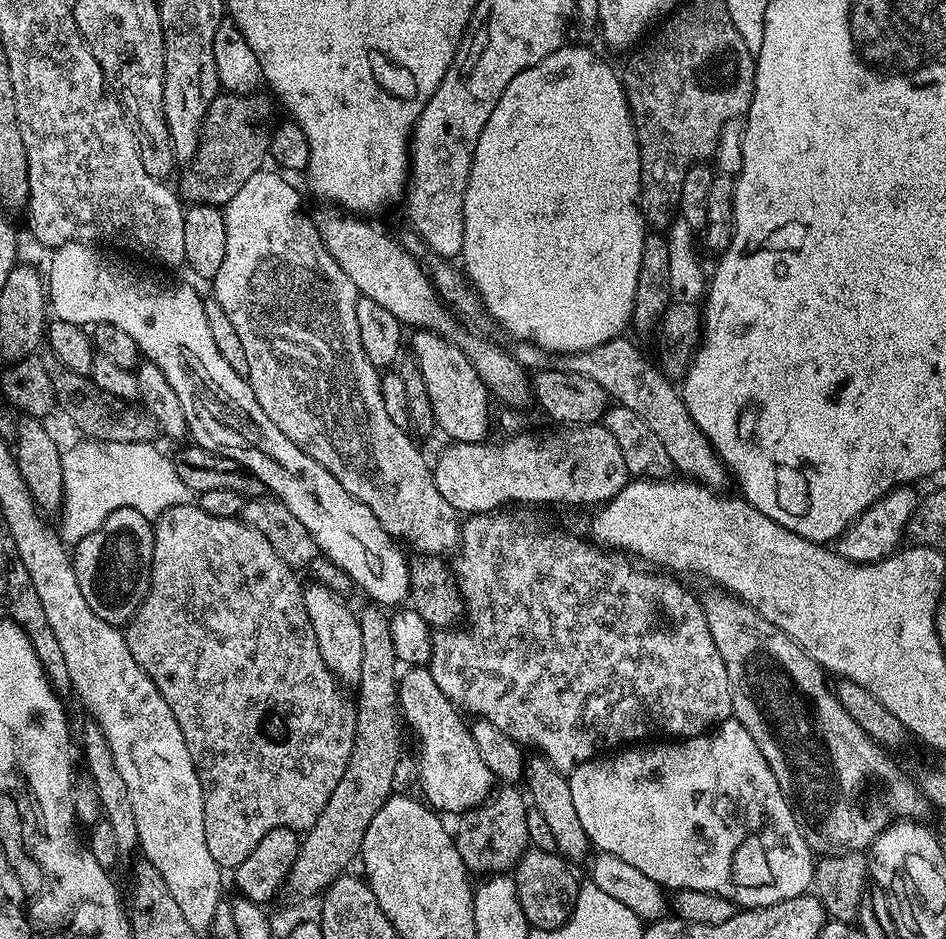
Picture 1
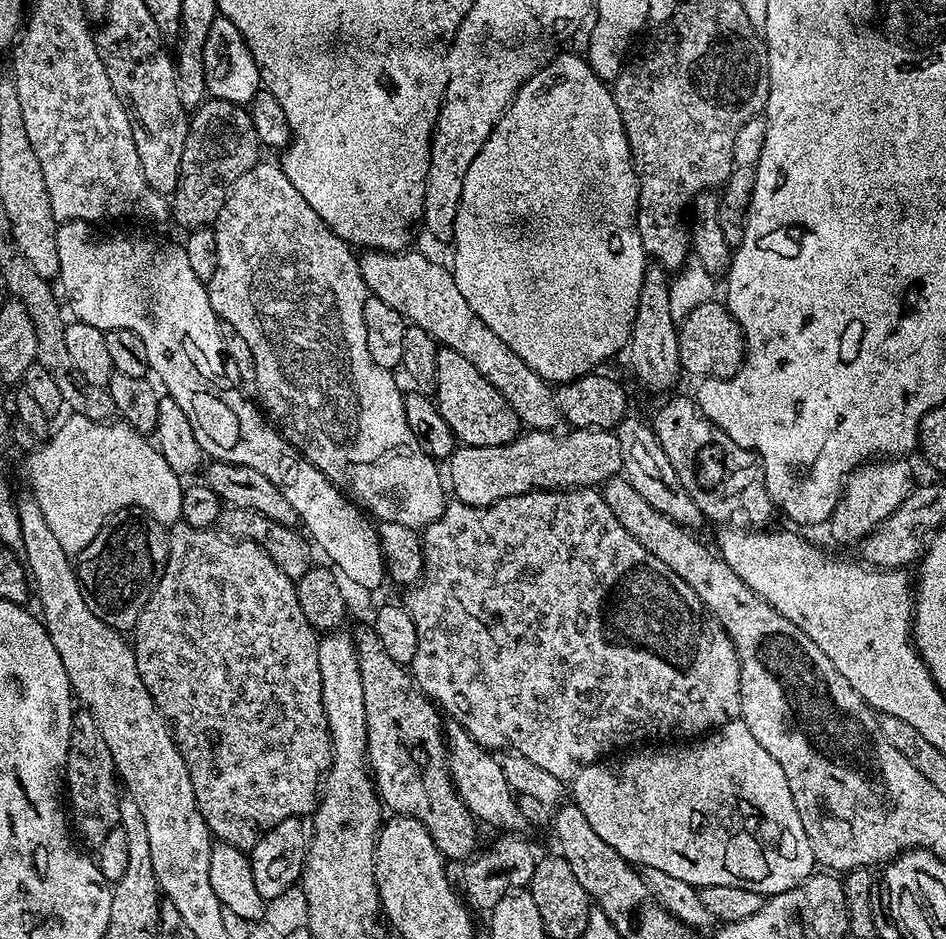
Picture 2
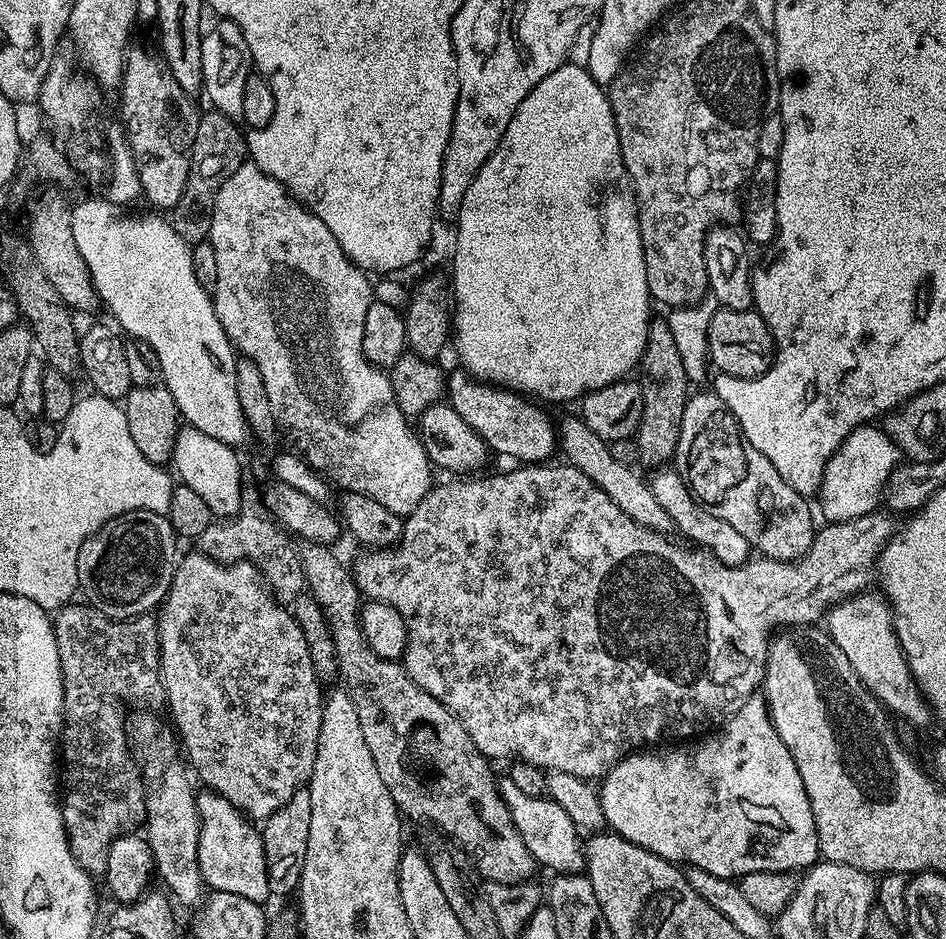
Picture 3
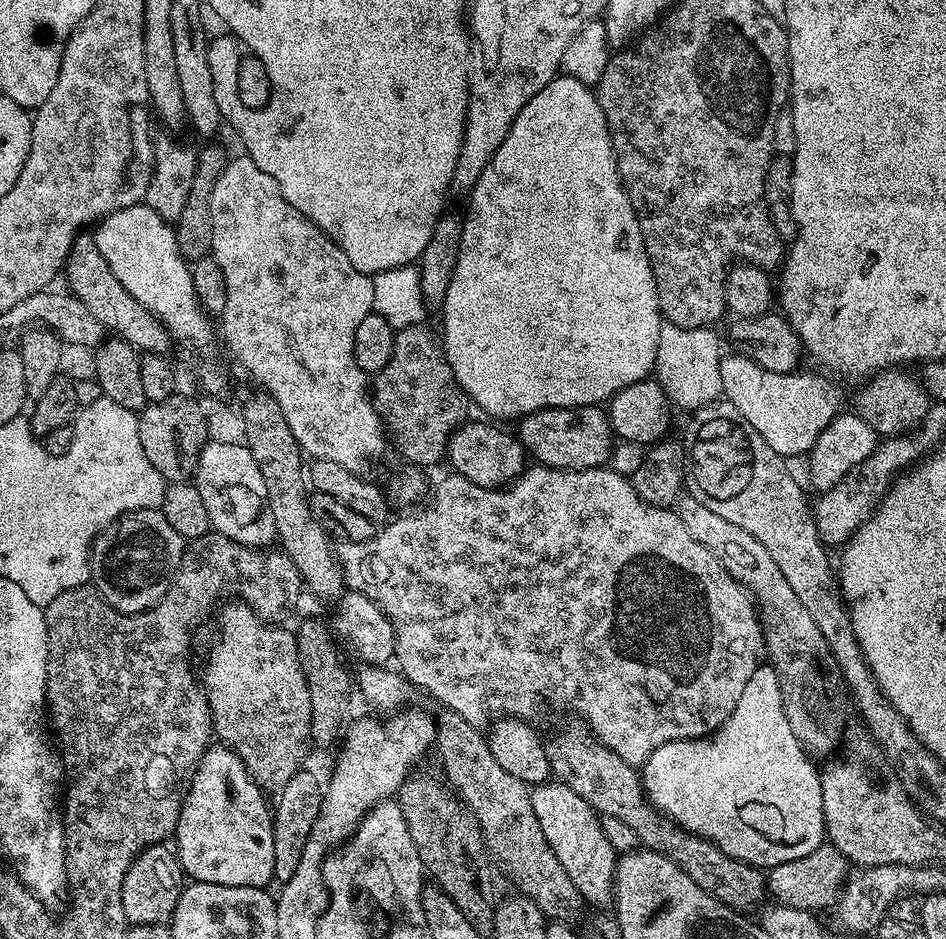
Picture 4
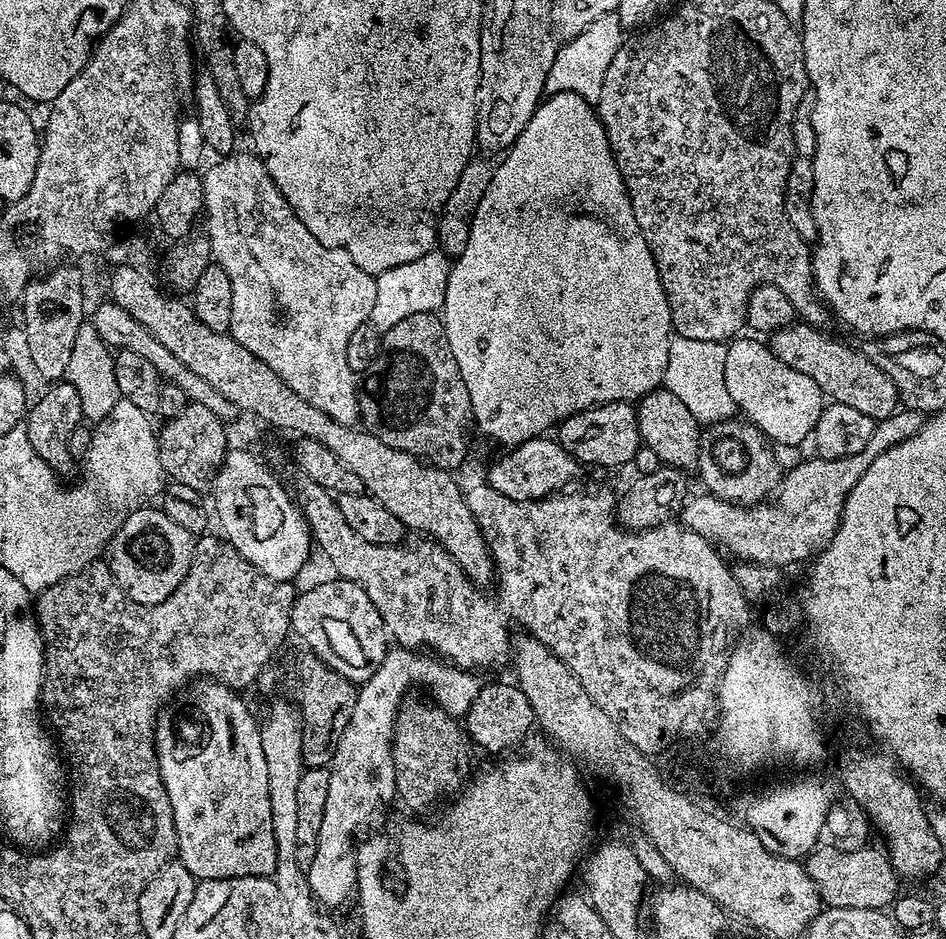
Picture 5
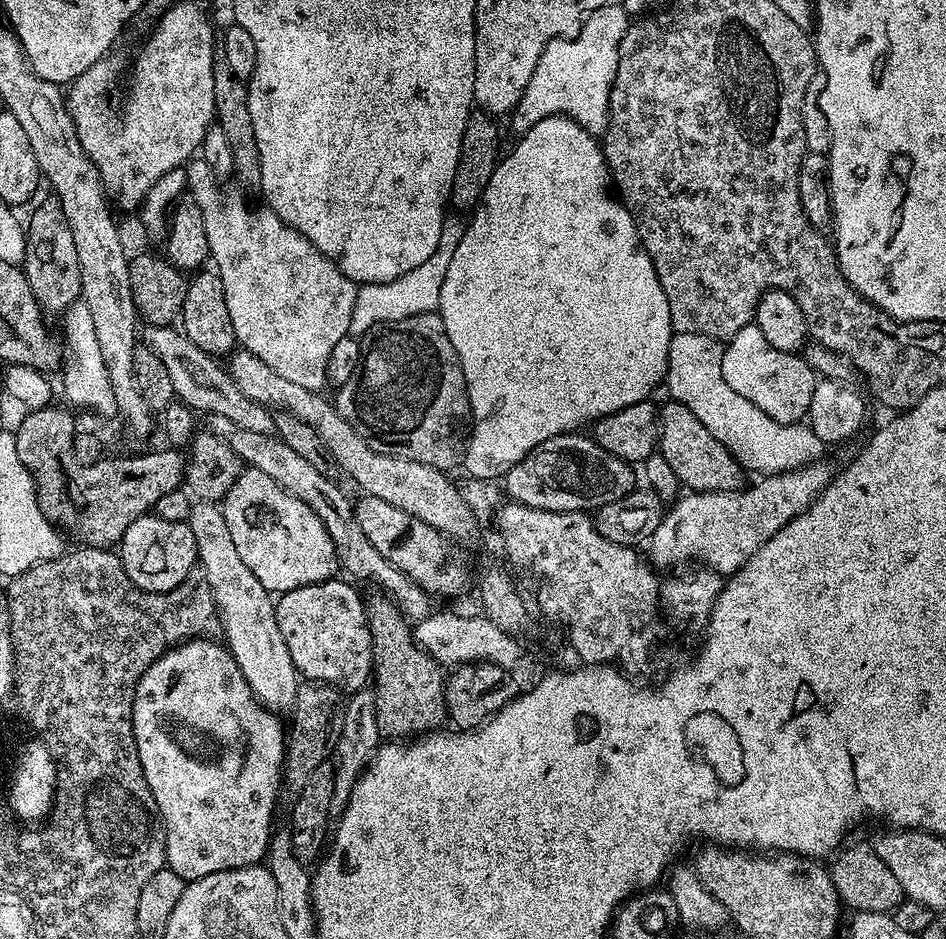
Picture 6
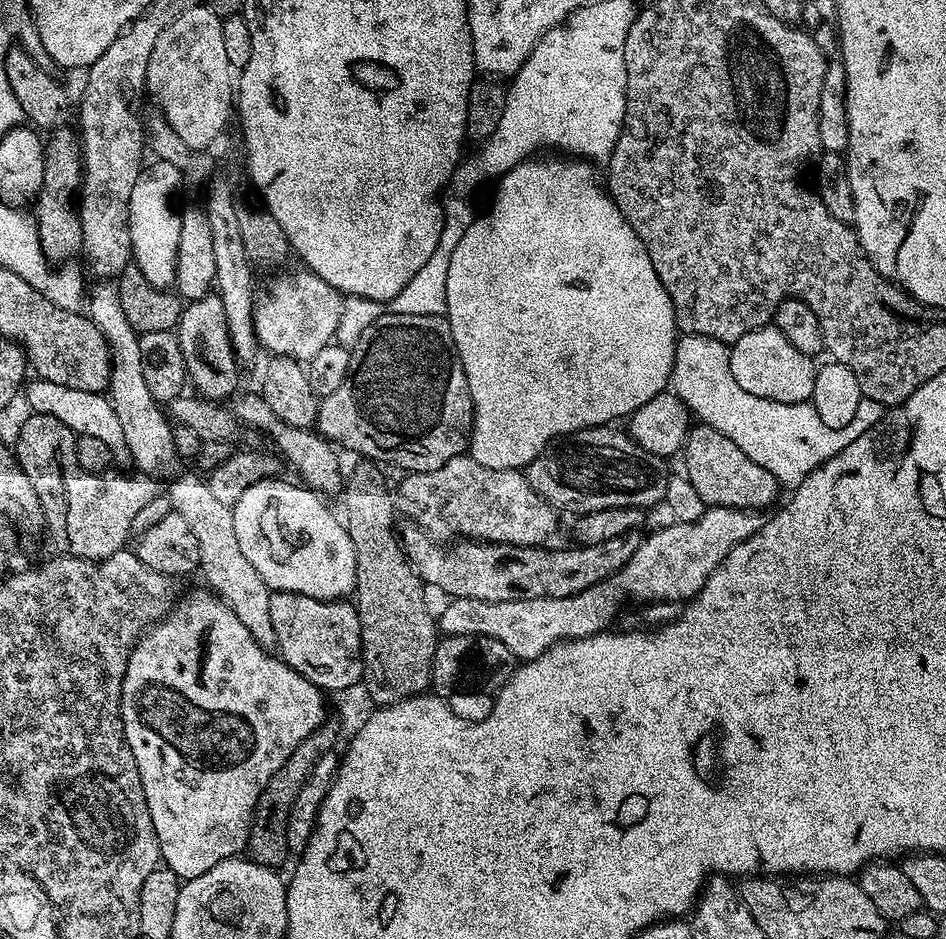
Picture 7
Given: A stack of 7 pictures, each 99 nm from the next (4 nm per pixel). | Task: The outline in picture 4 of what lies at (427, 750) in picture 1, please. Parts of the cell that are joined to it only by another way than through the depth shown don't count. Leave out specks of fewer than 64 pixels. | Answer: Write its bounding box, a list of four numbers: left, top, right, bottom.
[530,782,618,904]

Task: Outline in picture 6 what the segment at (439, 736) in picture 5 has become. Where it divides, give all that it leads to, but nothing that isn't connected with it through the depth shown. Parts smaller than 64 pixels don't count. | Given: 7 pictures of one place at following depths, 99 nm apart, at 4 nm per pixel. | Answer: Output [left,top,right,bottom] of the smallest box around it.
[366,594,446,738]

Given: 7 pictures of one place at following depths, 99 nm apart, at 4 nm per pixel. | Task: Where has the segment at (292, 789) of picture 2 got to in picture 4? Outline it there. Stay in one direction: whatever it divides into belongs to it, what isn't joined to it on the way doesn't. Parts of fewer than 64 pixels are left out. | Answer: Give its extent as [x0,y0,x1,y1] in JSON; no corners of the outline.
[202,602,311,790]

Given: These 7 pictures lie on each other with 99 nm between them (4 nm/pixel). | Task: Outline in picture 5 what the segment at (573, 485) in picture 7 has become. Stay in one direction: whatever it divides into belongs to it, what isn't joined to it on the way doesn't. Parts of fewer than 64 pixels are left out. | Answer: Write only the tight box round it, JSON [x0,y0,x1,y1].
[486,438,581,500]

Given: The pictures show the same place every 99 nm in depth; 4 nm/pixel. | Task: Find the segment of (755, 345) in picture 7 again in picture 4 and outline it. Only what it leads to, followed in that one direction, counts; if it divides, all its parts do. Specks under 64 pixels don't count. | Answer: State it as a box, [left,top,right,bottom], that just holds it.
[720,355,841,458]

